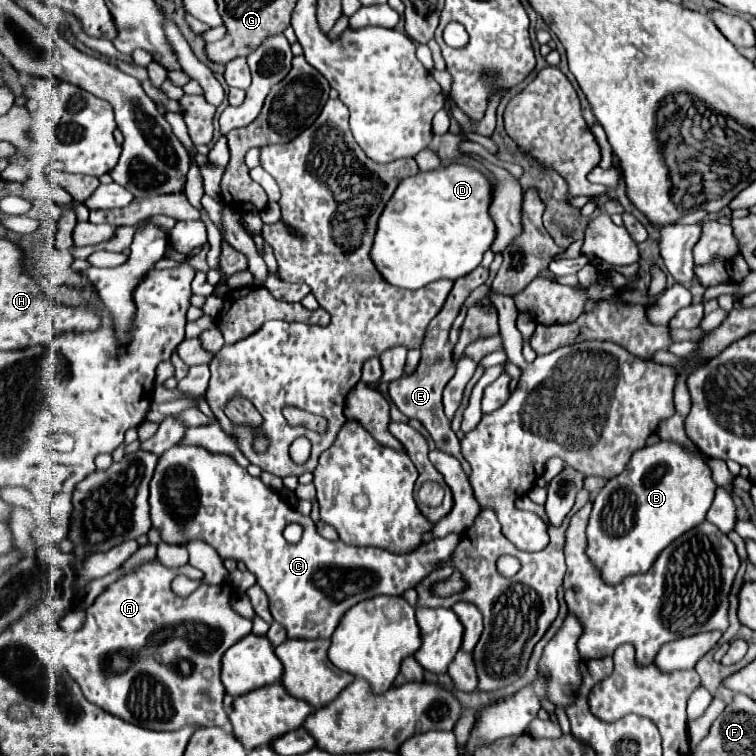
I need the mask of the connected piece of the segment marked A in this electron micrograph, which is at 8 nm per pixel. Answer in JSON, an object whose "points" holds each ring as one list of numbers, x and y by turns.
{"points":[[155,557,109,585,87,609,83,627,71,635,63,665,91,703,129,723,137,723,137,727,149,727,151,731,177,731,185,725,227,727,229,719,223,709,225,687,219,679,221,657,231,645,251,633,253,623,231,607,231,583,227,583,227,591,225,585,201,583,189,597,177,597,171,591,171,581,177,575,195,581,203,579,203,573,193,565,165,567]]}

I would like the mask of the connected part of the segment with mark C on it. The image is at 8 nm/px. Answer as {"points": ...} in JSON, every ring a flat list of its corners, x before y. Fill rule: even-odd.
{"points":[[193,445,171,447,159,457,155,475,151,479,149,505,153,527,161,531,163,541,185,545,191,539,203,539,223,559,231,557,243,561,245,567,257,577,261,589,267,593,271,615,287,629,289,639,329,639,341,615,349,607,375,595,401,595,405,589,415,587,435,569,439,561,447,559,459,543,459,535,449,533,443,539,423,543,413,553,393,555,379,547,353,547,341,541,329,541,315,531,311,517,293,511,273,489,263,485,261,479,251,477,235,459,229,459,229,455,213,455,211,451],[291,521,297,521,303,527,303,537,295,545,283,537,283,529]]}

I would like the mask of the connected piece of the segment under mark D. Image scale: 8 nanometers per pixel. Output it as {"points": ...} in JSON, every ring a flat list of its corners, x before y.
{"points":[[449,165,443,169,433,169,427,173,417,173,407,177,395,189,395,195,387,203,379,229,375,233,371,259,377,271,395,287,419,289,437,279,459,279,479,267,483,253,491,247,495,239,495,225,489,217,491,203,491,185,475,169,465,165]]}

